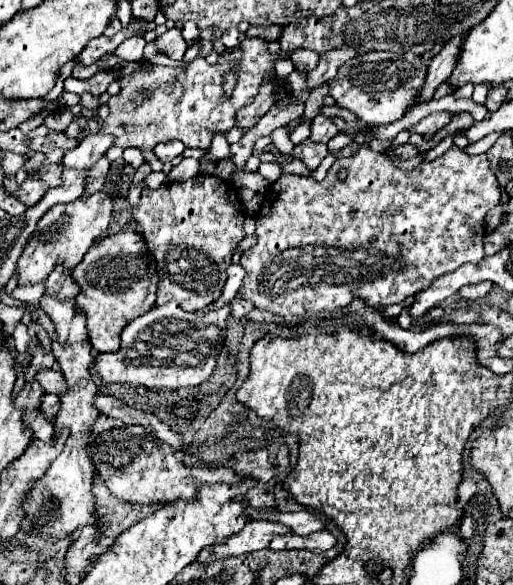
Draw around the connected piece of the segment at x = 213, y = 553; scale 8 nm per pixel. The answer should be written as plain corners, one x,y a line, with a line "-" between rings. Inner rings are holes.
247,520
243,530
233,534
233,538
227,538
225,542
217,546
207,546
201,550
197,562
199,564
209,564
227,556
239,556
255,550
269,548
269,542
277,534
293,534
291,528
279,524
279,522
269,522
269,520

